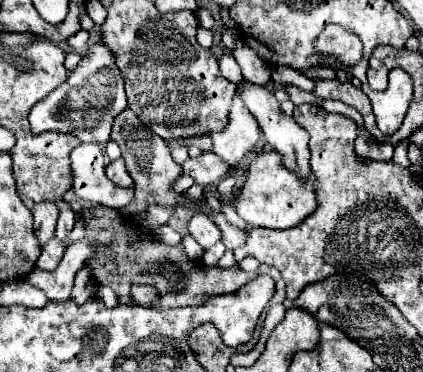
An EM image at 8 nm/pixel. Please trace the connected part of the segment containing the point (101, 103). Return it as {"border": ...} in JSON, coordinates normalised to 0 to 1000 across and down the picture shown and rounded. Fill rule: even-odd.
{"border":[[[227,116],[208,132],[208,148],[194,153],[184,180],[161,196],[161,212],[132,234],[109,266],[90,272],[71,298],[71,347],[80,358],[142,352],[180,363],[194,384],[246,390],[260,379],[260,352],[270,309],[298,293],[293,218],[270,175],[270,148],[241,116]]]}

